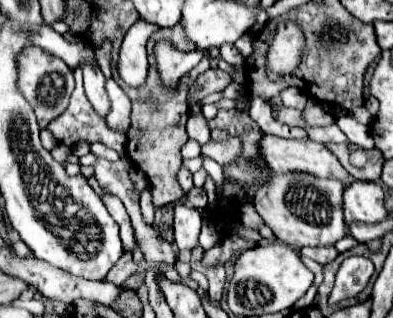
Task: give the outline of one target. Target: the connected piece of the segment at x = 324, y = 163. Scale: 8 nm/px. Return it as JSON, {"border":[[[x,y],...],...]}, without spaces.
{"border":[[[263,135],[259,141],[259,155],[273,173],[305,171],[317,177],[335,175],[343,181],[343,185],[353,181],[337,157],[323,143],[315,143],[311,139],[281,139],[275,135]]]}

